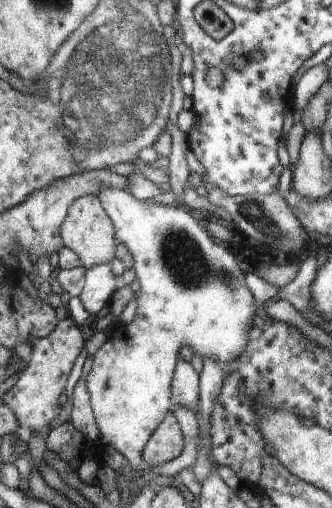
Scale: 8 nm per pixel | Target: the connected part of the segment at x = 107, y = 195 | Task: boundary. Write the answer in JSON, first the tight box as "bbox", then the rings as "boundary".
{"bbox":[86,187,255,468],"boundary":[[[101,187],[101,191],[99,191],[99,195],[97,196],[98,199],[101,201],[101,204],[104,205],[104,211],[108,213],[108,216],[111,217],[113,227],[116,228],[117,233],[117,241],[118,243],[124,243],[129,251],[129,255],[133,258],[133,270],[135,271],[135,277],[136,280],[139,282],[140,287],[136,290],[136,301],[137,301],[137,308],[136,308],[136,314],[134,316],[133,321],[129,325],[123,325],[123,326],[117,326],[115,329],[111,330],[108,334],[108,339],[99,347],[99,350],[94,354],[90,362],[86,365],[87,368],[87,375],[86,375],[86,387],[87,387],[87,393],[89,393],[89,403],[91,403],[91,409],[93,411],[93,415],[95,417],[95,423],[97,423],[97,429],[99,429],[99,439],[101,443],[103,444],[110,444],[111,446],[115,447],[117,451],[121,453],[121,455],[125,456],[127,461],[133,465],[135,468],[143,468],[145,466],[144,462],[144,448],[148,445],[147,441],[149,441],[150,438],[155,434],[157,429],[159,428],[160,424],[164,422],[165,415],[168,415],[169,407],[163,407],[163,397],[169,401],[169,357],[177,357],[177,353],[179,353],[179,349],[181,349],[181,345],[191,345],[191,350],[193,355],[198,355],[201,359],[217,359],[221,365],[223,365],[223,371],[225,373],[229,373],[231,371],[231,367],[238,362],[241,358],[245,355],[245,350],[248,349],[249,345],[249,338],[250,338],[250,332],[253,329],[253,326],[255,326],[255,301],[253,301],[253,297],[251,297],[251,291],[247,289],[247,285],[245,285],[245,277],[243,277],[243,271],[239,269],[239,265],[237,265],[237,261],[235,261],[235,257],[227,251],[227,249],[223,249],[221,245],[217,245],[213,239],[211,239],[211,235],[207,235],[207,231],[189,215],[189,213],[185,213],[185,211],[181,211],[181,209],[173,209],[174,206],[169,205],[169,207],[163,207],[163,205],[153,205],[153,203],[159,203],[154,202],[151,199],[145,199],[139,200],[135,199],[131,193],[127,193],[127,191],[123,191],[123,189],[117,189],[115,187]]]}

